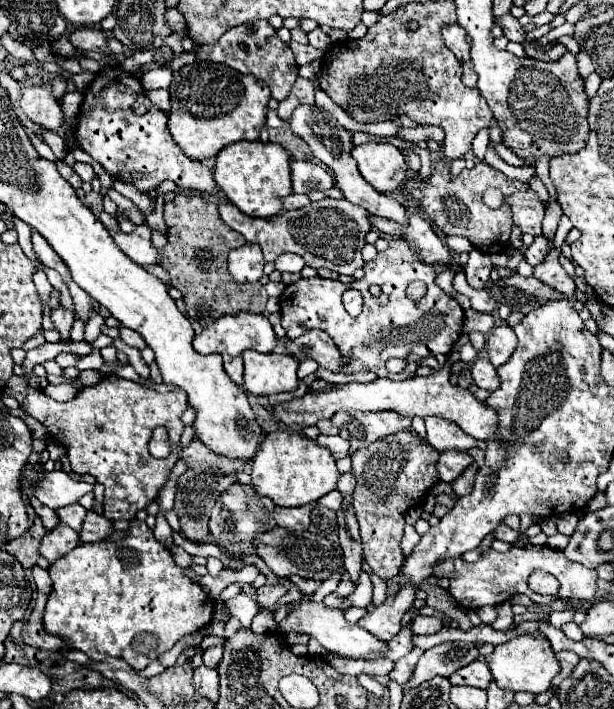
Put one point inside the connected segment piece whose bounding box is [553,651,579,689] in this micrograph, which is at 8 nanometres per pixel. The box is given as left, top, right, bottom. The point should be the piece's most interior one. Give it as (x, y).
(567, 659)

